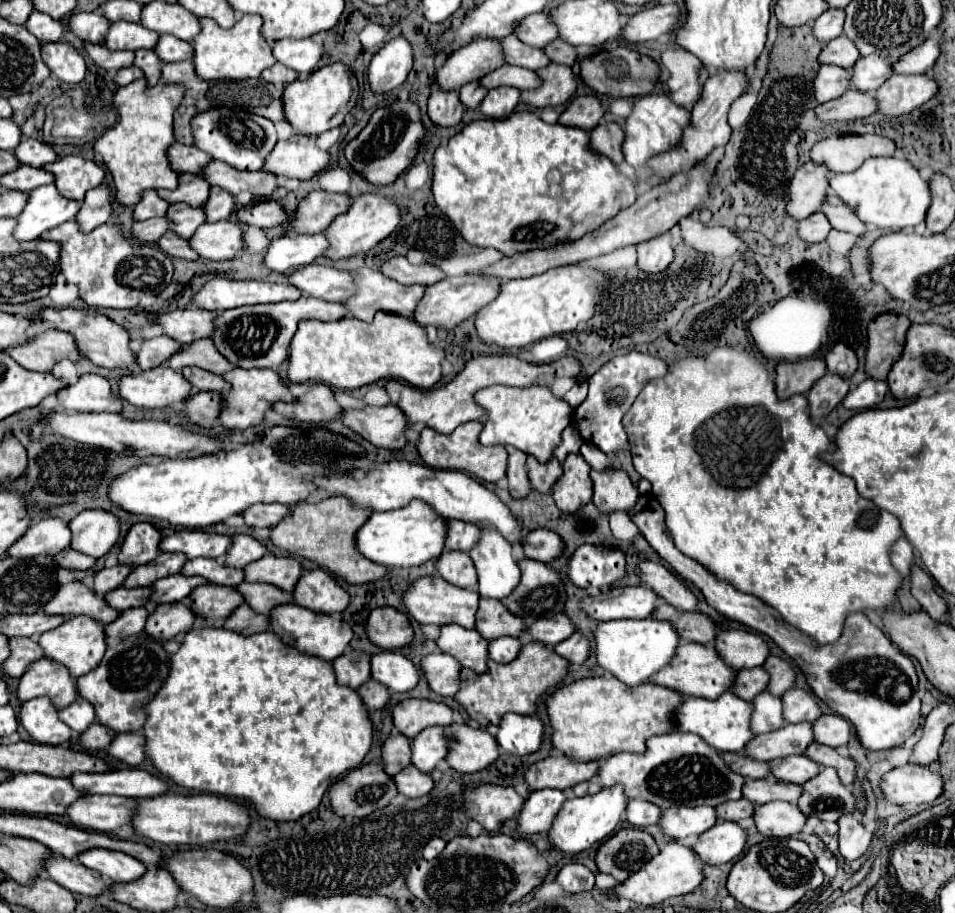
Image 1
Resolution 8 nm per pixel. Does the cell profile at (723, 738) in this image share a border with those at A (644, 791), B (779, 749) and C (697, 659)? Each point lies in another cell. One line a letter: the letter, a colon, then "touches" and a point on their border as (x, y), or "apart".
A: touches (701, 738)
B: touches (747, 743)
C: touches (708, 698)

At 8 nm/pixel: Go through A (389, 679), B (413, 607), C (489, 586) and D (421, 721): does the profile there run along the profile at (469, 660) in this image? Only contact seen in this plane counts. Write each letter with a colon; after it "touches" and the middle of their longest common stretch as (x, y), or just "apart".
A: apart
B: touches (458, 624)
C: apart
D: apart

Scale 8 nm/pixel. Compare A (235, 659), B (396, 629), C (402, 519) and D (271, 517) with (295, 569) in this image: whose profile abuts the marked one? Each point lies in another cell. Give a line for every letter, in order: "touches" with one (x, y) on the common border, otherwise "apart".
A: apart
B: apart
C: apart
D: apart

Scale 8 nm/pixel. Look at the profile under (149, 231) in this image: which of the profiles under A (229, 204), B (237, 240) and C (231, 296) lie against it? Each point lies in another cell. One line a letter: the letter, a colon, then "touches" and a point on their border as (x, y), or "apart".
A: apart
B: apart
C: apart

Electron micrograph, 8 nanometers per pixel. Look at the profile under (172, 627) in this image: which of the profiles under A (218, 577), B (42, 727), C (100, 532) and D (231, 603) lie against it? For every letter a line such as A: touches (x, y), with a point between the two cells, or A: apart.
A: apart
B: apart
C: apart
D: touches (192, 609)

